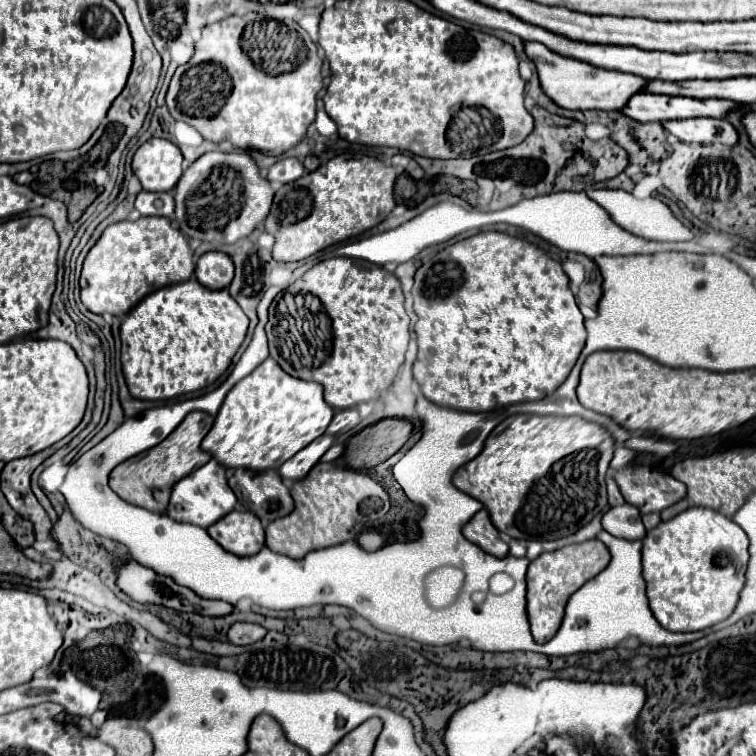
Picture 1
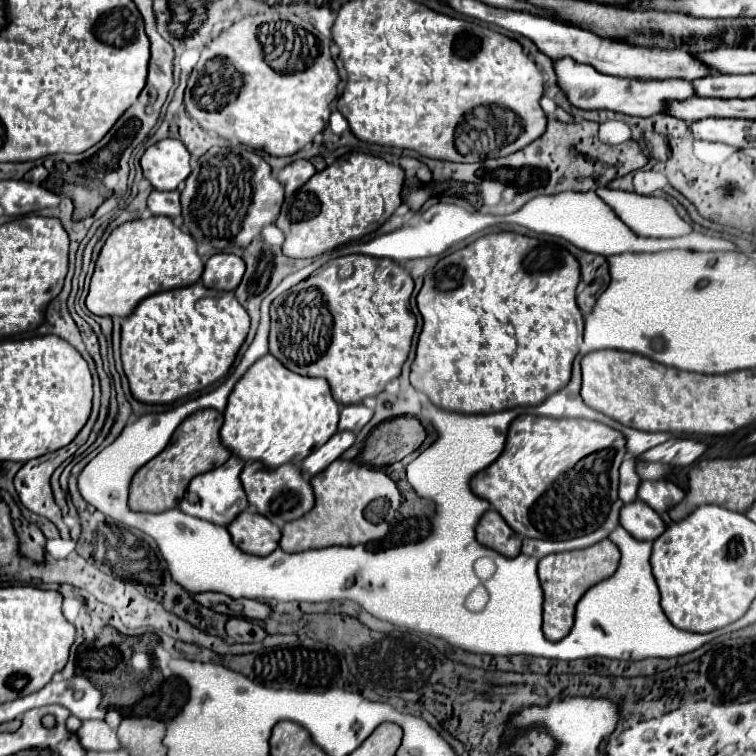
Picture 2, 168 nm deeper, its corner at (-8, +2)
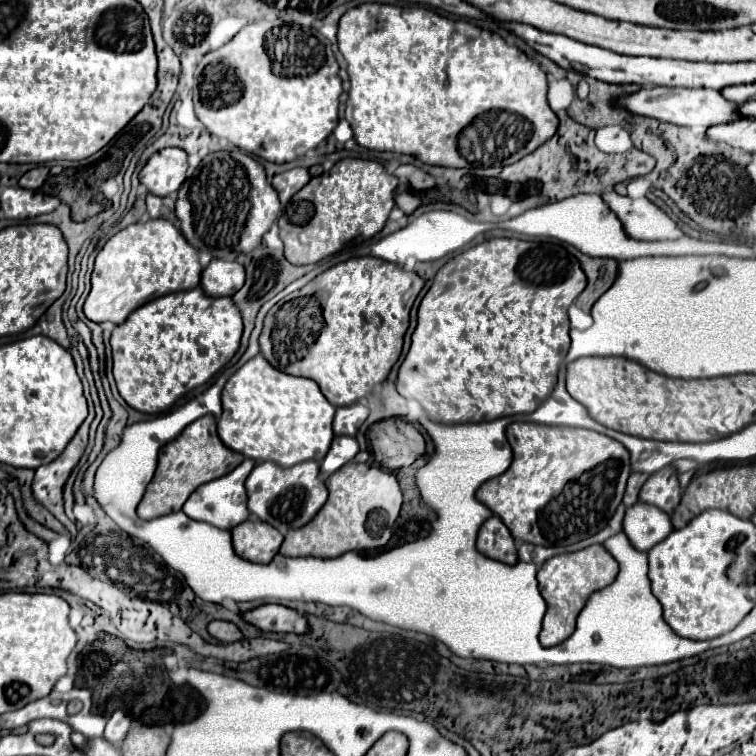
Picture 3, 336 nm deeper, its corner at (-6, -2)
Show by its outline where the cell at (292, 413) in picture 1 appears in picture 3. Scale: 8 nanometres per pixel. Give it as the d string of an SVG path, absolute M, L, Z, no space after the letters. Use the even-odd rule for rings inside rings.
M261 353L229 377L221 403L223 413L217 421L217 433L229 449L249 459L291 467L301 461L323 459L333 441L331 423L335 407L323 397L317 383L277 371Z

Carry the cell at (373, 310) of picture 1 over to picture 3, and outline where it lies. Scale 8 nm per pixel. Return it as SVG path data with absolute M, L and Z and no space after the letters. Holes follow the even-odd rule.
M353 257L317 275L303 289L281 299L265 317L259 337L263 357L279 371L313 379L325 399L339 407L367 397L377 383L383 383L401 355L403 335L409 327L409 311L421 293L425 279L395 263L375 257Z

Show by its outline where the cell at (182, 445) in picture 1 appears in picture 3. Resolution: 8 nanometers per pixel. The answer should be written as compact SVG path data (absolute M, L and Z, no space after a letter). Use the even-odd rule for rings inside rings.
M205 415L199 421L189 423L175 441L161 447L155 477L149 483L145 497L141 499L141 503L137 507L137 515L141 519L155 519L155 517L179 511L183 507L183 503L187 501L187 497L199 485L231 473L235 467L239 467L239 463L243 459L245 459L243 455L239 455L223 445L223 441L217 435L217 421L213 415Z

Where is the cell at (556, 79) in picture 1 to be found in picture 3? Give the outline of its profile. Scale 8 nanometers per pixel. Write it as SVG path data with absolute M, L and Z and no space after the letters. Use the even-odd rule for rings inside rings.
M655 87L655 89L641 89L639 93L627 95L617 101L625 109L645 115L645 117L655 117L659 121L667 121L673 125L685 125L685 127L713 127L721 123L731 123L741 119L735 115L735 103L723 99L719 91L711 89L685 89L685 87Z

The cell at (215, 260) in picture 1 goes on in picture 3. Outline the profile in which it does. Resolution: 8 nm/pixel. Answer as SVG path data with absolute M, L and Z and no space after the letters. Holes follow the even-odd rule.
M213 259L201 273L201 287L211 297L227 297L243 287L245 275L237 261Z

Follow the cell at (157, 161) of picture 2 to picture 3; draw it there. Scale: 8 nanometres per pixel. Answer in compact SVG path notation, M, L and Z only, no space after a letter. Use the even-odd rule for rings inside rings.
M167 147L157 151L141 169L139 181L159 197L175 193L185 181L187 153L179 147Z

